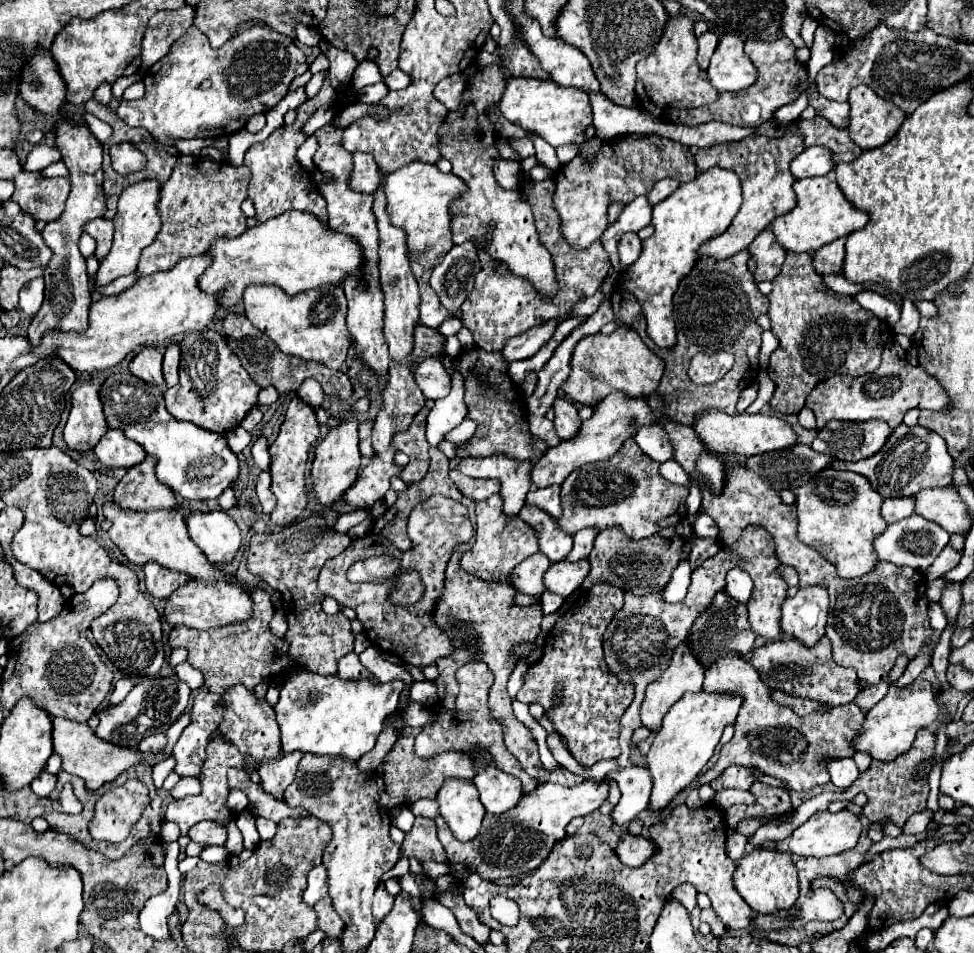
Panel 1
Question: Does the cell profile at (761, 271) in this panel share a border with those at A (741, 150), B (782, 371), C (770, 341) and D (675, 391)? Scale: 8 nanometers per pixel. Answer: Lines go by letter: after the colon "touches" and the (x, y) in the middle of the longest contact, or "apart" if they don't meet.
A: touches (756, 236)
B: touches (781, 267)
C: apart
D: touches (753, 278)

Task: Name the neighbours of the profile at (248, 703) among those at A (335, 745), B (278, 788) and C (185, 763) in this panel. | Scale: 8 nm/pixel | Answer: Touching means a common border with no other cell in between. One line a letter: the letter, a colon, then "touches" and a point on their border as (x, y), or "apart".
A: touches (278, 728)
B: touches (269, 761)
C: touches (223, 712)

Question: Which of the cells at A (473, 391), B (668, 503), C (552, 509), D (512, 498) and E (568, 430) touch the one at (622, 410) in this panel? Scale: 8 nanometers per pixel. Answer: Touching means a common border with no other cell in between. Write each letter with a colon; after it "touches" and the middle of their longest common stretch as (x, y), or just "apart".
A: touches (541, 455)
B: touches (596, 461)
C: touches (546, 487)
D: touches (530, 475)
E: touches (575, 433)

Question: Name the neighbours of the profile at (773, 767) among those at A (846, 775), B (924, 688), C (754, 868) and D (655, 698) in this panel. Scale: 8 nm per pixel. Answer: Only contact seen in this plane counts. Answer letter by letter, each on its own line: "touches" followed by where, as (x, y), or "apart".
A: touches (835, 760)
B: touches (859, 733)
C: apart
D: touches (703, 679)

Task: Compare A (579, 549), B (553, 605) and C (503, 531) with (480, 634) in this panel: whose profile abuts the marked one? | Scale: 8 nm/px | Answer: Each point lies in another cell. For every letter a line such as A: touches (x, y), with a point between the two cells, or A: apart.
A: apart
B: touches (541, 608)
C: touches (475, 575)

